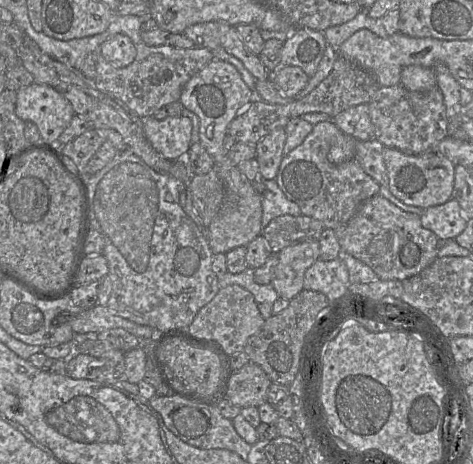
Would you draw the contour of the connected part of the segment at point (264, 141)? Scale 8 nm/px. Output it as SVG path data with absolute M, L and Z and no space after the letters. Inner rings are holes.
M279 127L264 136L256 145L256 159L262 180L276 179L284 157L285 127Z

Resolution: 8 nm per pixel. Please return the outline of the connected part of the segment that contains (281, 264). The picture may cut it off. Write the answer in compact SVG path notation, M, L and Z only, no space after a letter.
M305 241L288 246L277 256L278 264L270 284L278 297L290 301L304 290L305 272L320 258L319 241Z

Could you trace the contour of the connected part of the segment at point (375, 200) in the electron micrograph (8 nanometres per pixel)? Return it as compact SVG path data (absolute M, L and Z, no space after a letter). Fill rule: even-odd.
M381 195L366 200L350 221L338 231L341 250L368 265L380 280L405 281L430 266L437 258L443 241L423 227L420 216L405 212Z

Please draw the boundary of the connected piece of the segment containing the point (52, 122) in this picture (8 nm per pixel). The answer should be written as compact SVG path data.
M38 83L17 91L15 113L38 127L42 141L53 144L59 144L59 136L75 115L70 102L55 87Z

